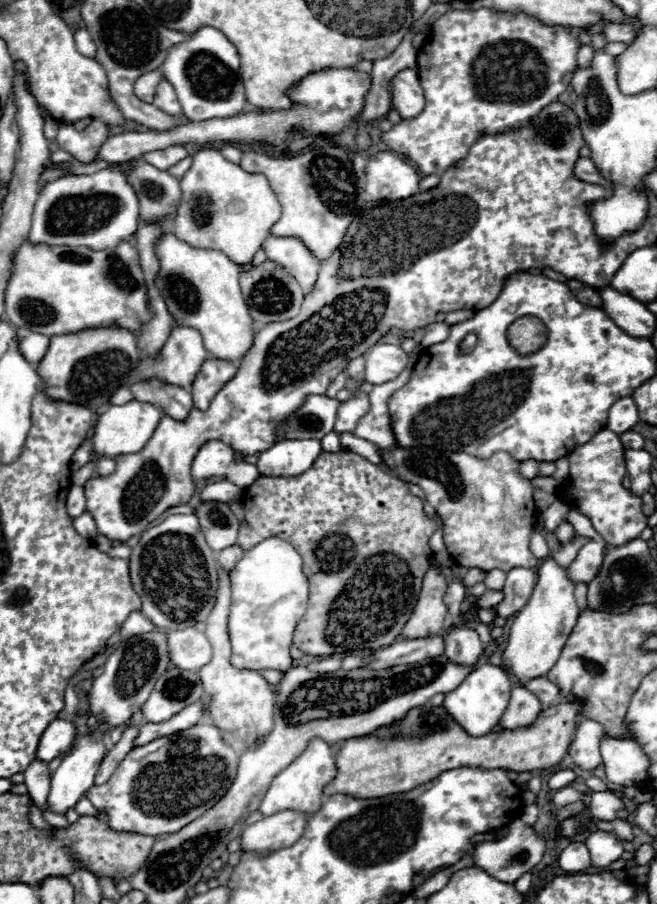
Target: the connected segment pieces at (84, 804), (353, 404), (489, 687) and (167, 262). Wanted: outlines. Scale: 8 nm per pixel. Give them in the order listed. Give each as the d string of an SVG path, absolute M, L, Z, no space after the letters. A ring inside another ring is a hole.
M80 798L80 800L76 802L74 810L76 810L80 816L98 816L105 814L104 811L97 810L92 804L90 804L88 798Z
M356 392L350 400L342 402L336 414L336 424L334 424L334 432L342 434L342 432L352 432L358 424L358 420L362 416L366 416L370 412L370 398L366 392Z
M490 662L480 664L474 672L466 676L466 680L452 692L446 694L444 698L444 708L452 714L452 718L472 736L484 736L492 732L504 710L508 708L510 702L510 692L512 692L512 680L510 674L502 666L494 666Z
M172 232L158 236L154 252L160 260L154 284L176 324L196 328L202 334L204 348L212 356L220 356L222 360L242 360L244 352L252 346L254 332L252 318L248 316L248 306L244 304L238 284L240 266L224 252L192 248L190 244L178 240Z

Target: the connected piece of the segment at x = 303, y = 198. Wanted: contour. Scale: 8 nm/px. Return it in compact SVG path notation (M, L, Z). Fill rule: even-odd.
M330 144L280 158L250 150L244 152L240 166L246 172L264 174L282 204L282 216L270 230L272 236L298 238L318 260L328 260L342 244L346 230L358 212L360 182L348 152Z

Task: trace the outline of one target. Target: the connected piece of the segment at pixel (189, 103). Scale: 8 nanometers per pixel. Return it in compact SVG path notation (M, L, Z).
M200 28L196 34L184 40L184 44L170 48L168 58L162 64L162 72L174 86L184 116L192 122L200 122L208 118L228 118L244 110L246 98L238 64L240 56L234 44L230 44L220 30Z

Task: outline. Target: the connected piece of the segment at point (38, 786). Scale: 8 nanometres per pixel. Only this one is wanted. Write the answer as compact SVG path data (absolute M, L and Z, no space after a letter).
M34 760L26 770L24 770L24 784L28 786L28 792L34 800L34 804L40 808L42 816L46 822L52 822L52 824L62 824L66 822L62 814L54 814L48 810L48 792L50 792L50 772L48 772L48 764L46 762L40 762L40 760Z

